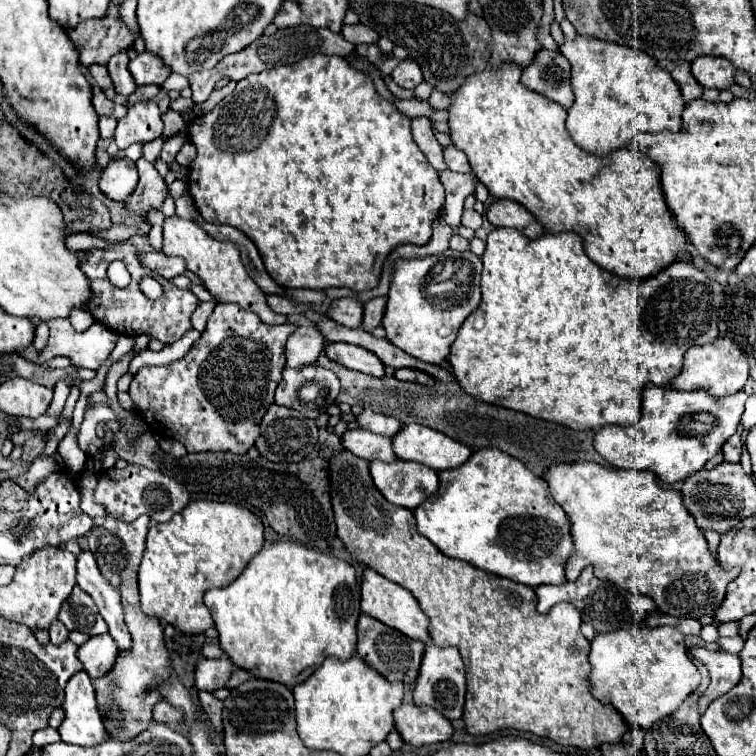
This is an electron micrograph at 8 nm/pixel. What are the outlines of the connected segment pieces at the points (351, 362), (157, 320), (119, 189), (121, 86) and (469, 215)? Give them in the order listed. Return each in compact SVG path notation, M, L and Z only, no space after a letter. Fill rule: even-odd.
M335 342L335 344L325 346L325 354L331 360L335 360L335 362L339 362L339 364L351 368L351 370L357 370L357 372L363 372L363 374L369 374L369 376L375 376L375 378L385 376L383 362L373 352L369 352L361 346Z
M121 242L119 246L115 246L111 250L89 250L85 254L87 254L87 260L81 264L81 270L91 280L91 290L95 294L95 300L89 306L91 314L95 316L95 320L99 320L101 324L105 324L113 332L127 334L127 336L149 334L151 338L157 338L157 340L161 340L165 344L173 344L177 338L181 338L191 328L191 314L197 308L197 296L191 290L179 290L169 280L159 278L157 282L163 286L163 294L157 300L149 300L141 292L139 282L145 276L155 276L155 272L149 272L147 268L141 268L141 262L137 260L139 252L135 250L133 244ZM113 260L121 260L127 266L127 270L131 272L131 286L127 286L127 288L121 290L121 288L115 288L109 282L109 278L107 278L107 266Z
M117 158L111 160L99 178L101 192L117 202L123 202L129 194L133 194L137 186L137 168L133 160Z
M119 52L107 64L107 70L109 70L109 76L113 80L115 92L125 94L125 96L129 96L129 94L133 94L137 90L137 84L135 84L133 76L131 76L131 72L127 68L127 62L129 62L127 52Z
M463 210L463 226L477 230L481 226L481 214L475 210Z

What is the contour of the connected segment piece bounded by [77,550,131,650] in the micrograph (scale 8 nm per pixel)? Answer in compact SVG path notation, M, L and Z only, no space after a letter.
M83 550L77 558L77 584L95 600L101 616L109 624L109 634L119 648L131 648L131 636L127 632L119 592L99 572L97 562L89 550Z

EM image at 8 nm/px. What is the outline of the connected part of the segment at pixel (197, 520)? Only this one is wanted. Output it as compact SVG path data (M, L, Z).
M213 500L189 502L171 522L149 528L139 566L143 612L185 634L207 632L213 626L213 618L203 604L203 594L209 588L223 588L233 582L261 548L263 522L247 508Z

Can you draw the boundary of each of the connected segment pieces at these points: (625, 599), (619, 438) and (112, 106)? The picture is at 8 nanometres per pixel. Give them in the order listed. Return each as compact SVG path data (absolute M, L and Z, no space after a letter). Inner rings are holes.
M587 566L575 582L565 582L561 586L537 586L535 594L537 594L537 600L539 600L537 610L541 614L547 614L559 602L571 602L579 610L583 622L589 622L597 632L611 632L615 628L643 626L647 614L651 614L655 610L655 604L649 596L625 592L623 588L617 588L611 582L605 584L605 580L599 580L599 578L593 576L591 566Z
M645 386L641 420L635 426L605 426L595 434L595 450L615 468L651 470L665 484L685 480L691 472L701 470L723 444L735 434L743 404L747 396L743 392L715 398L705 390L679 392L669 386L659 388Z
M97 92L93 96L93 108L99 116L115 116L115 118L121 118L127 114L127 108L121 106L121 104L115 104L113 100L109 100L103 92Z

